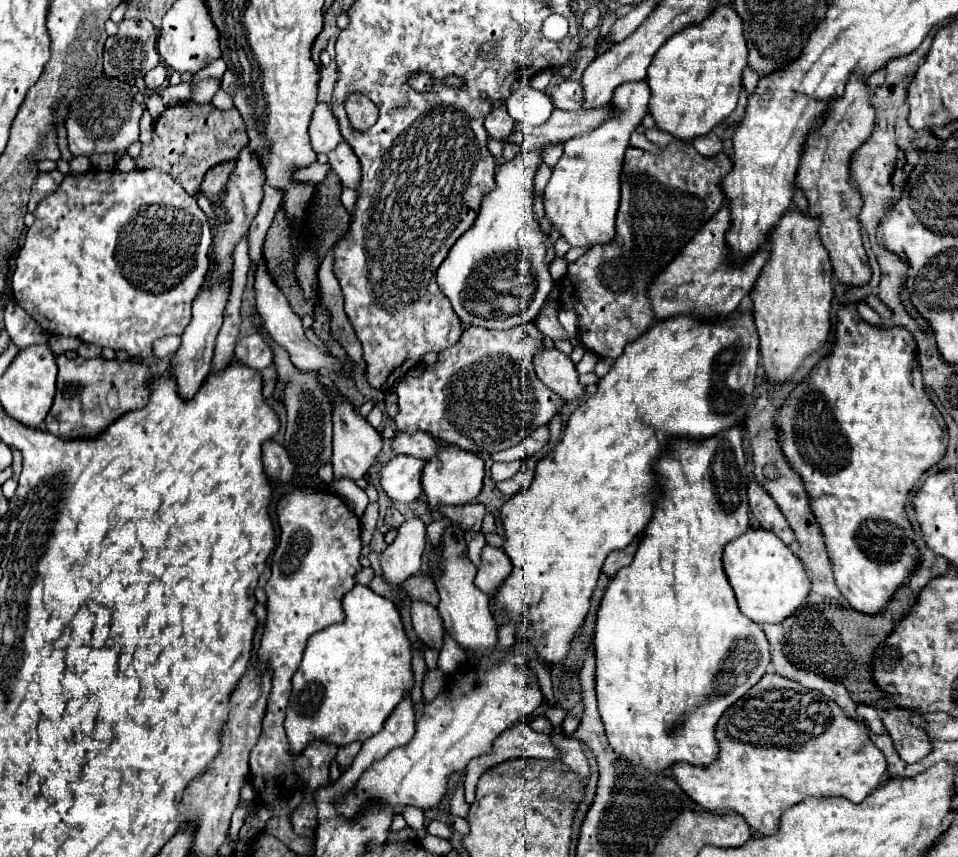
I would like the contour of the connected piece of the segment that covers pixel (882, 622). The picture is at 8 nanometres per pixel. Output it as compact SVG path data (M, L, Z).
M899 587L893 595L893 599L875 615L865 615L859 611L853 611L851 607L835 605L835 603L803 603L793 615L785 619L785 643L783 643L783 655L797 667L807 669L815 675L821 675L829 681L845 685L851 699L855 703L873 703L887 695L877 691L875 683L869 675L869 665L873 661L873 651L877 645L893 631L897 619L901 619L905 613L911 611L915 603L915 595L909 587Z

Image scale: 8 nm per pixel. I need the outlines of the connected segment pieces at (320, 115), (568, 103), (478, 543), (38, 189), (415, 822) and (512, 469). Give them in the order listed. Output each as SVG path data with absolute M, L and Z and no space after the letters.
M319 103L315 107L311 125L309 125L309 135L311 135L311 147L315 153L329 153L339 141L343 141L339 133L339 123L333 115L333 111L325 105Z
M565 79L549 89L549 95L553 95L553 105L557 109L565 111L577 111L581 109L581 85L577 81Z
M467 531L465 532L465 541L467 541L467 547L469 547L469 557L475 565L479 565L479 557L481 557L481 547L485 545L485 537L480 532Z
M55 169L55 171L49 171L49 173L37 173L37 181L35 181L33 187L31 187L31 199L29 199L29 205L27 205L29 213L35 211L37 203L39 203L47 193L53 193L53 191L59 187L59 183L61 183L63 177L65 177L65 175L59 173L57 169Z
M407 807L407 809L405 809L405 821L407 821L407 825L417 833L419 839L423 839L423 837L427 835L423 811L417 811L415 807Z
M515 461L515 463L493 463L491 467L491 477L495 481L503 481L503 479L509 479L513 477L521 467L521 461Z

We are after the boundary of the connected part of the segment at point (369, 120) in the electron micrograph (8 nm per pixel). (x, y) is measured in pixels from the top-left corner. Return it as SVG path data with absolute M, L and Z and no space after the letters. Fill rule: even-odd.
M351 95L351 97L347 97L345 109L347 109L347 115L349 115L351 125L357 131L369 129L371 125L375 125L375 121L379 117L379 109L375 107L375 103L371 103L363 95Z

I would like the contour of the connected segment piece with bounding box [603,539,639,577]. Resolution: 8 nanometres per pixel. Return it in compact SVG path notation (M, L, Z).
M633 539L627 549L623 549L623 551L613 551L613 553L605 559L603 575L613 577L621 567L629 565L629 563L633 561L633 555L635 555L635 551L637 551L637 545L639 545L639 539Z

